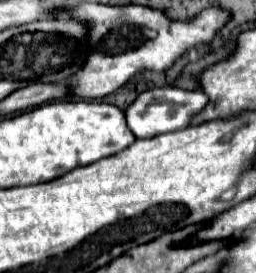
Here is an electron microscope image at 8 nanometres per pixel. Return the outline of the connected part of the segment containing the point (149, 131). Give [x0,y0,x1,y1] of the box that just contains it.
[125,87,207,139]

